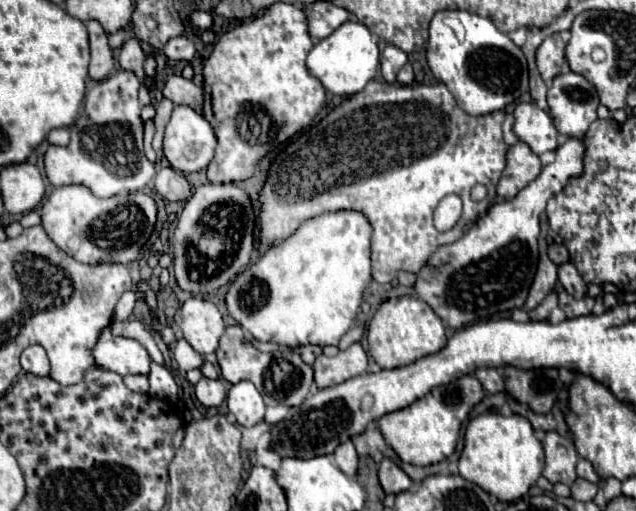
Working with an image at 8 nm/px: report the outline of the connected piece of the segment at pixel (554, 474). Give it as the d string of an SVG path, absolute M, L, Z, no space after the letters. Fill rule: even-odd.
M547 432L543 440L543 450L545 450L545 468L543 476L555 484L563 482L571 486L577 478L575 474L575 464L579 460L579 454L569 438L559 436L557 432Z

